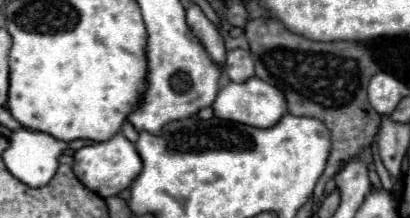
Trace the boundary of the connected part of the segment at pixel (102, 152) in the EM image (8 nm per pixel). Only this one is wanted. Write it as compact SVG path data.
M116 133L108 141L86 145L86 147L78 149L74 153L74 171L76 171L76 177L90 191L94 191L96 195L106 199L106 197L112 197L112 195L118 195L120 191L124 191L136 179L136 175L140 175L142 159L130 141L122 133Z

